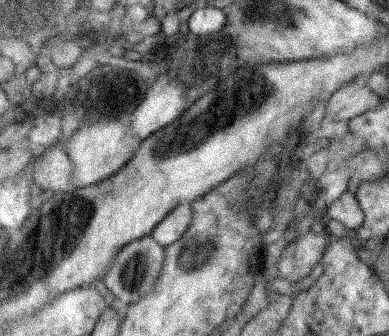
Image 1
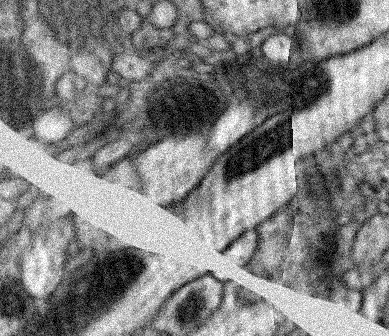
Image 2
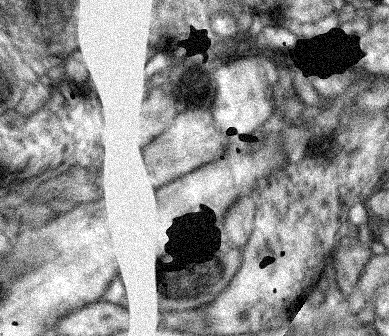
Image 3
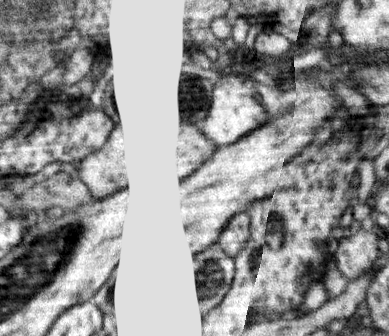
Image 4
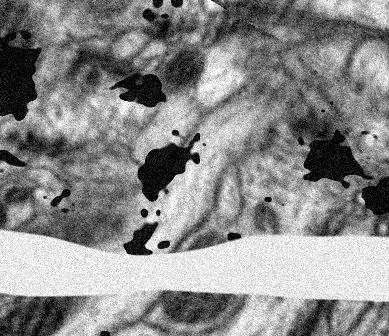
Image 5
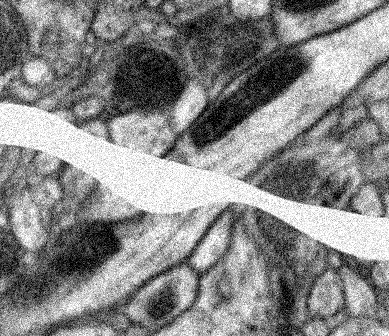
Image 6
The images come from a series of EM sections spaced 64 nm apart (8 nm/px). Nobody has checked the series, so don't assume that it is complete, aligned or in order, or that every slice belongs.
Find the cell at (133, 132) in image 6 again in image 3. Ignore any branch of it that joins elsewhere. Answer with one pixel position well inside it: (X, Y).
(196, 143)

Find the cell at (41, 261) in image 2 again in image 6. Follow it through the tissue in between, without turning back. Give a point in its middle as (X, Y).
(28, 212)

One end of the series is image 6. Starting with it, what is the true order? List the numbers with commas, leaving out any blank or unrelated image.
6, 2, 1, 4, 5, 3

